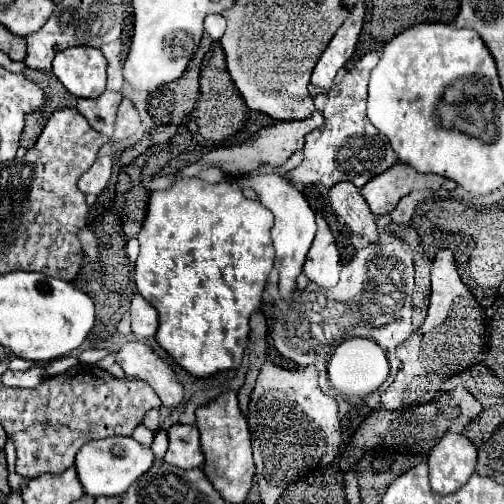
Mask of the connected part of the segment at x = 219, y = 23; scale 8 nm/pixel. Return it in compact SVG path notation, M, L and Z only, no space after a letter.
M209 14L205 18L205 32L213 38L213 40L219 40L225 32L225 18L221 14Z

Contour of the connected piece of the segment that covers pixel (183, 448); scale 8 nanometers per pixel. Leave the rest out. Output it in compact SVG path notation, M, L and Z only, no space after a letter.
M173 424L167 428L169 448L165 454L165 462L179 468L203 468L203 452L199 448L199 430L197 426Z

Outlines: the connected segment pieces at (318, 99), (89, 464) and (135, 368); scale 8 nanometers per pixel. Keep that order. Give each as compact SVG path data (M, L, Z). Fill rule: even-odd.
M377 52L365 54L355 64L355 68L343 76L339 84L331 86L329 90L319 92L313 98L315 108L325 114L325 122L321 128L313 130L305 138L303 164L287 174L287 178L291 178L295 184L297 182L321 182L331 188L333 184L341 180L349 180L357 188L361 188L371 178L375 178L377 174L397 164L397 154L393 152L391 144L385 140L381 132L377 132L377 128L367 120L367 114L365 114L369 72L375 68L377 62L379 62Z
M113 436L103 440L89 440L79 452L75 460L75 468L79 474L79 480L83 484L85 494L97 498L97 496L121 496L129 484L133 484L139 476L143 476L149 466L153 464L155 456L151 448L137 444L133 438Z
M125 342L115 356L125 374L147 382L159 398L169 402L173 402L173 398L183 398L183 386L179 384L173 368L163 362L147 344Z

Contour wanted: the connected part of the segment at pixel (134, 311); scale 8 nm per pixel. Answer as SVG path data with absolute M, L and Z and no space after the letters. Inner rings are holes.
M135 296L129 306L133 334L137 338L151 338L157 332L157 310L149 306L149 302L143 296Z

